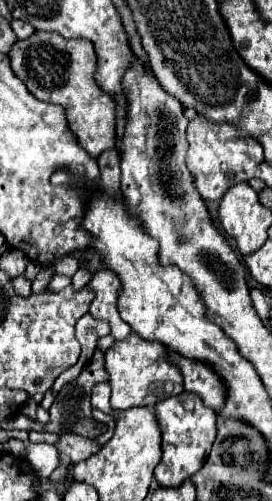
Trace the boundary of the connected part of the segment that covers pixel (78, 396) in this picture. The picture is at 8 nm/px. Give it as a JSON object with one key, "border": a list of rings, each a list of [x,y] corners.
{"border":[[[95,351],[93,359],[87,363],[87,367],[79,373],[79,377],[71,383],[67,383],[55,397],[51,409],[49,409],[49,423],[47,431],[55,435],[63,435],[71,431],[71,425],[79,419],[91,419],[91,387],[99,381],[107,381],[107,373],[103,369],[103,353]]]}

